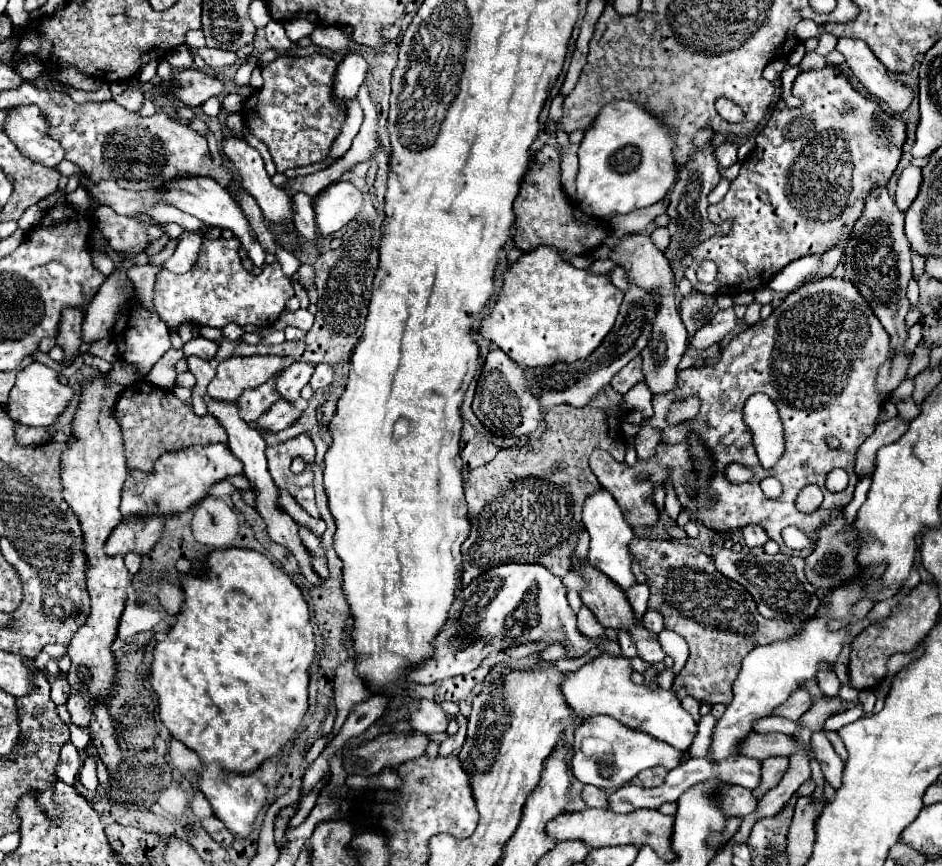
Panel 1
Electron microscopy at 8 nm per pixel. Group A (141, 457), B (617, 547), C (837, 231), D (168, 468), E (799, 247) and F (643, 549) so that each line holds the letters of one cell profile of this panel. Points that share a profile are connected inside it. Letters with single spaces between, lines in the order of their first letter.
A
B
C E
D
F

